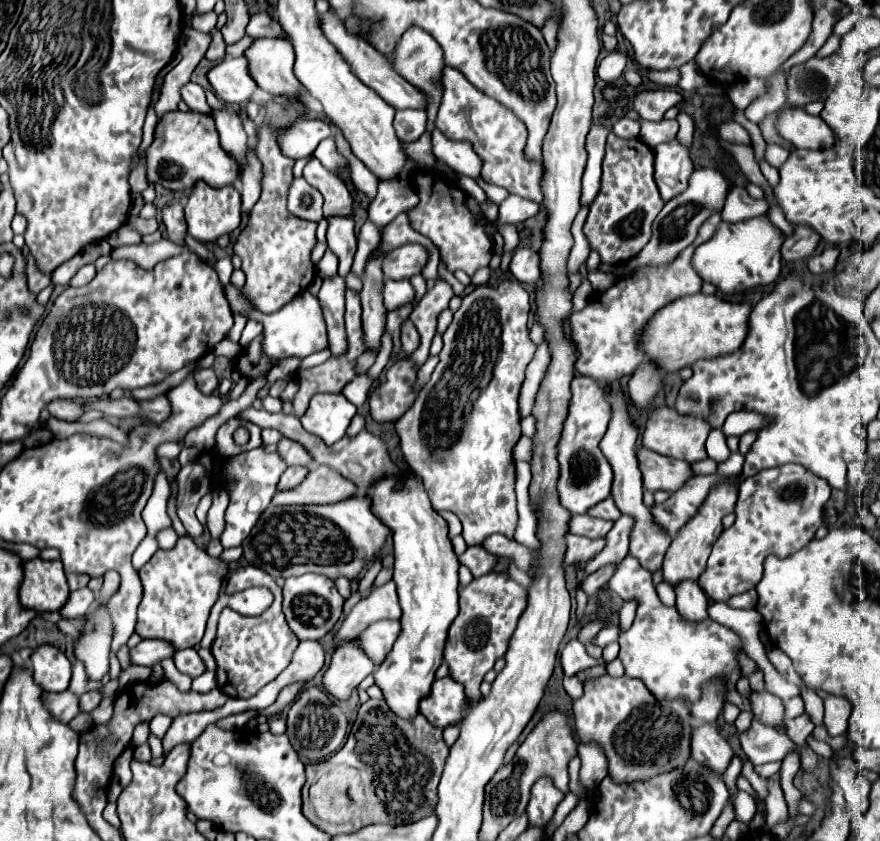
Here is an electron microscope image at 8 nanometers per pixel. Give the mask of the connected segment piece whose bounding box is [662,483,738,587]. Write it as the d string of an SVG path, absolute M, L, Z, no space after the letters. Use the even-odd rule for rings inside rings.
M724 483L720 487L714 487L708 495L708 499L704 501L704 505L700 507L700 511L694 515L694 519L688 521L688 525L682 527L682 531L672 539L672 545L668 549L662 573L664 573L664 581L672 587L678 587L682 581L698 581L700 575L706 571L706 561L712 553L712 547L718 539L718 535L722 533L722 517L734 511L734 503L738 497L738 487L736 483Z

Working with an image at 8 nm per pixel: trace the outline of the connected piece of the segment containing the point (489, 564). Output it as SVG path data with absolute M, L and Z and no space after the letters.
M468 547L466 553L460 555L460 563L466 565L474 577L480 577L498 565L498 557L488 553L484 547Z

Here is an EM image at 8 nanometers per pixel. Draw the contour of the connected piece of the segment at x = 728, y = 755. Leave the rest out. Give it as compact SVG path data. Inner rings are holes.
M702 723L692 727L692 739L690 739L692 757L698 759L698 763L704 763L706 767L712 767L714 771L724 771L734 755L726 739L722 737L720 729L712 723Z

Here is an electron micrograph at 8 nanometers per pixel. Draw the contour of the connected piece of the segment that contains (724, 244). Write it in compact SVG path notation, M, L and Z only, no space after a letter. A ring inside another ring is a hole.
M766 215L744 223L720 223L718 231L696 247L692 265L706 283L716 285L722 293L738 293L756 285L774 283L780 275L780 247L784 235L770 223Z

